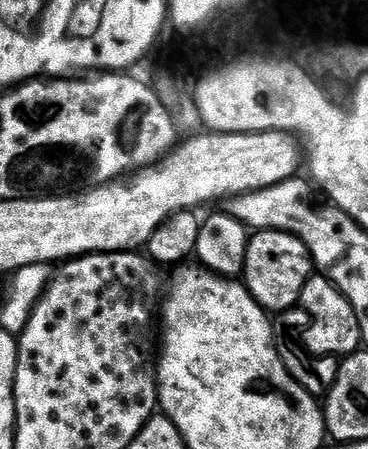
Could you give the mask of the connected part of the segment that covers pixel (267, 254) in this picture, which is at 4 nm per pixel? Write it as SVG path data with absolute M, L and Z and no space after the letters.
M262 229L249 236L242 281L253 299L269 314L279 315L293 308L300 300L302 287L313 273L314 266L307 247L294 235L277 229Z

